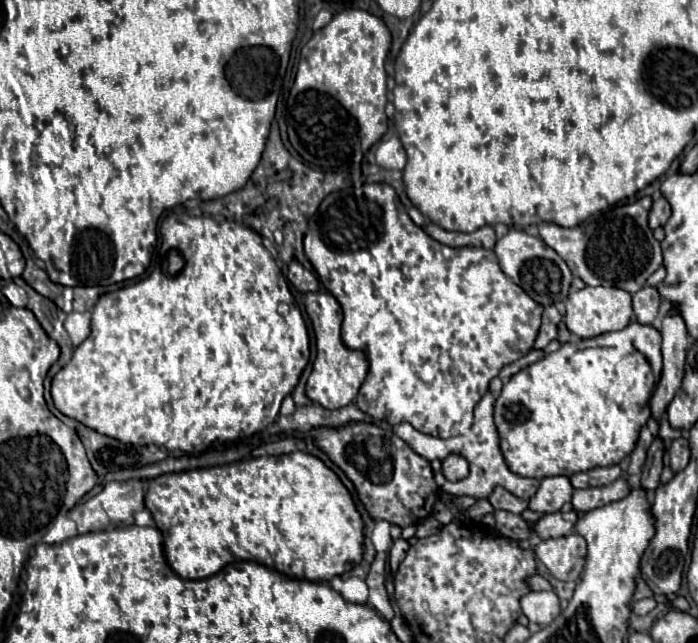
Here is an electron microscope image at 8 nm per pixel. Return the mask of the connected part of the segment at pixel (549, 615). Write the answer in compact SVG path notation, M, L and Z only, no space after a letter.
M529 591L521 597L521 611L529 621L545 627L559 615L559 597L553 591Z

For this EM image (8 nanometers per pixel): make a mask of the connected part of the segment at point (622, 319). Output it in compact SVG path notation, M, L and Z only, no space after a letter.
M583 287L575 293L569 293L565 301L565 309L567 309L565 325L579 339L589 339L609 331L625 329L631 323L631 315L633 315L631 295L617 287Z

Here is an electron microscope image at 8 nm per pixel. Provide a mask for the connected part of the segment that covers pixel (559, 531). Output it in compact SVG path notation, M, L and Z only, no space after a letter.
M551 513L551 515L543 515L539 521L533 523L533 531L535 535L539 535L541 539L549 539L549 537L563 537L569 531L573 531L573 523L577 519L577 513Z

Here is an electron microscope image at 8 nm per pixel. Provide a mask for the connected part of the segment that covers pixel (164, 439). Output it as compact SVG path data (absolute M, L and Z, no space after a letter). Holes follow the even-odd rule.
M181 211L181 213L169 213L163 219L161 239L163 239L161 249L155 259L151 275L137 281L135 285L129 285L129 287L117 289L113 293L107 293L105 297L99 297L99 301L95 303L95 309L93 309L93 317L91 317L91 335L75 349L73 359L53 377L51 397L53 397L53 403L57 401L55 405L63 415L77 419L83 425L87 425L107 437L115 437L115 439L119 439L123 443L131 443L131 445L159 445L159 447L163 445L169 451L179 449L183 453L199 455L207 449L213 449L217 441L233 443L233 441L251 437L253 433L259 433L261 429L265 429L269 423L275 421L279 415L281 401L295 389L303 369L309 363L309 357L311 357L309 335L307 335L303 315L295 307L293 295L289 291L289 285L287 285L281 269L277 267L273 255L263 247L261 235L257 231L253 231L251 227L245 227L235 221L217 223L211 217L203 217L203 215L191 217ZM279 303L289 303L289 305L293 303L291 311L287 304L279 307L280 313L289 312L285 319L277 313Z

